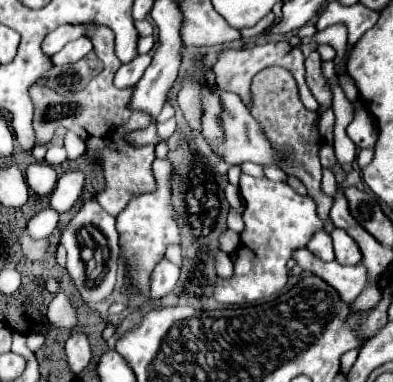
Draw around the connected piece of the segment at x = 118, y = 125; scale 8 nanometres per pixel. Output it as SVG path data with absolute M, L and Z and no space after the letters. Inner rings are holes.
M97 26L87 32L87 36L93 42L93 50L97 52L99 60L103 62L103 70L99 76L95 76L85 90L73 96L59 96L55 90L45 88L45 86L31 86L31 100L35 104L35 118L33 118L33 130L35 130L35 142L45 144L51 140L51 134L55 126L65 126L67 130L75 132L87 146L85 156L91 164L101 166L103 178L105 178L105 188L97 192L95 200L111 214L117 216L127 198L147 192L155 188L153 176L151 176L151 164L155 160L155 144L145 144L145 146L133 146L129 144L123 136L133 132L133 130L143 130L151 124L151 116L145 112L131 112L127 108L127 100L131 100L133 88L119 90L113 86L113 74L117 67L120 67L120 60L115 56L115 40L113 32L107 26Z

